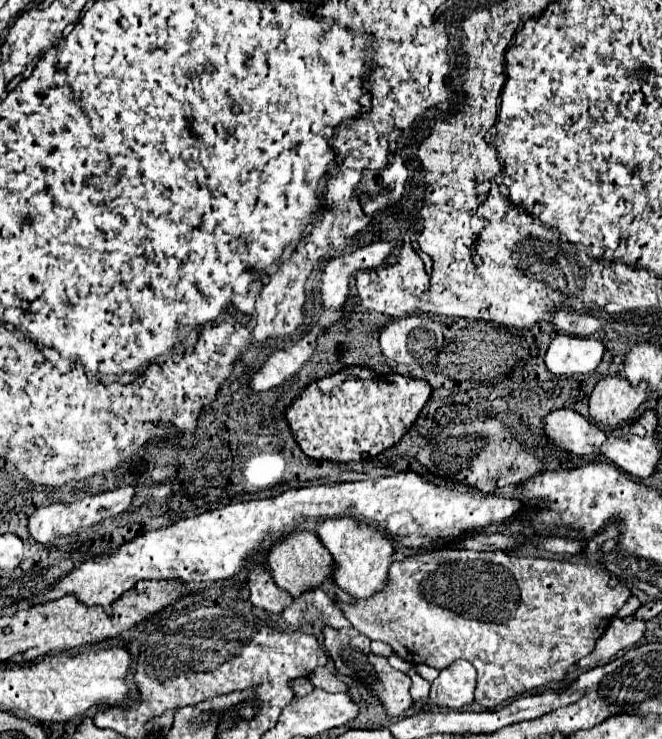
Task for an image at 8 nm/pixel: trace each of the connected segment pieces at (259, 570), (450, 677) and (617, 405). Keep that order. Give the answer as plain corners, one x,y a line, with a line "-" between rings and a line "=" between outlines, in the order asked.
254,566
250,570
248,590
250,590
252,604
266,612
272,612
272,614
282,614
294,602
294,598
290,594
286,594
284,590
280,590
274,584
270,572
264,570
262,566
=
458,660
444,668
432,682
430,700
438,706
460,710
474,702
476,690
476,668
470,662
=
602,378
590,396
590,418
608,430
630,422
638,406
646,400
646,384
630,386
626,378

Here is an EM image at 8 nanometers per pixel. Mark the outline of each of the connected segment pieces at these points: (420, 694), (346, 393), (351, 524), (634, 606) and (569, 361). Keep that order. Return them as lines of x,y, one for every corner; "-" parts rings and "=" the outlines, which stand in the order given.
414,668
408,672
410,678
412,678
412,688
410,688
410,694
414,700
428,700
428,690
430,690
430,682
424,680
422,676
418,676
414,672
=
350,366
312,382
286,410
286,418
306,456
314,460
356,462
398,444
414,426
430,396
432,386
426,380
414,380
400,374
378,376
368,368
=
328,518
318,524
318,538
330,550
336,562
336,584
356,600
370,598
388,586
388,570
394,562
392,542
372,526
364,526
354,518
=
632,595
623,605
622,609
616,614
616,617
624,619
633,615
640,606
641,603
639,599
635,595
=
558,334
544,356
546,368
556,374
590,374
602,362
604,344
592,338
578,338
578,336
564,336

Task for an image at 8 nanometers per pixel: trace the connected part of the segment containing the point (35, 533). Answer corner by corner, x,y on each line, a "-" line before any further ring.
122,486
116,488
112,492
102,492
102,494
94,494
94,496
86,496
80,502
74,504
52,504
52,506
42,506
38,508
30,518
28,518
28,530
32,534
32,538
40,544
52,544
58,538
68,538
70,534
76,534
84,524
98,524
106,518
124,514
126,510
130,510
130,494
134,498
134,488
132,486

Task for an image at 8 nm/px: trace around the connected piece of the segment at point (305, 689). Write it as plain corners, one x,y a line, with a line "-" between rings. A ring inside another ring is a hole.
296,678
296,680
290,682
290,688
292,688
294,696
306,696
314,686
312,686
312,682
308,678

